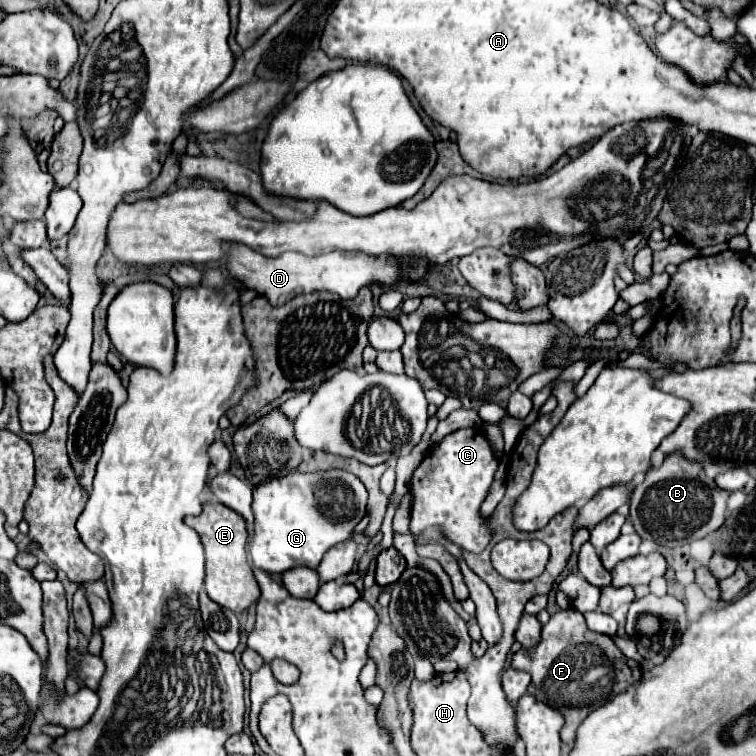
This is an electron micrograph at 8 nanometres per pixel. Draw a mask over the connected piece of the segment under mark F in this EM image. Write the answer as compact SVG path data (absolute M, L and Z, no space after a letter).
M578 610L556 612L550 622L542 628L542 640L532 650L520 650L512 658L512 668L528 672L532 676L528 694L536 700L552 706L564 716L564 728L560 738L572 744L576 738L576 728L592 710L624 692L628 686L640 680L640 664L628 660L618 646L604 634L588 630L584 616Z

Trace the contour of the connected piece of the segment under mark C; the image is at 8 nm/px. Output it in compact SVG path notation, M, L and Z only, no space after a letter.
M462 428L444 436L440 444L428 448L424 460L412 474L410 530L420 534L424 528L440 524L444 528L444 538L456 546L470 552L484 550L492 532L486 528L486 518L480 516L480 504L490 490L496 468L498 460L482 430Z

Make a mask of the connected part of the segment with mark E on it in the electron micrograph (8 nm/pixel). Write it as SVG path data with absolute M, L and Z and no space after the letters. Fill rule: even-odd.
M206 502L200 516L186 516L184 522L194 528L204 544L206 552L206 580L204 590L216 604L230 608L232 612L242 612L260 598L260 588L254 572L246 560L246 522L238 512L218 502Z

